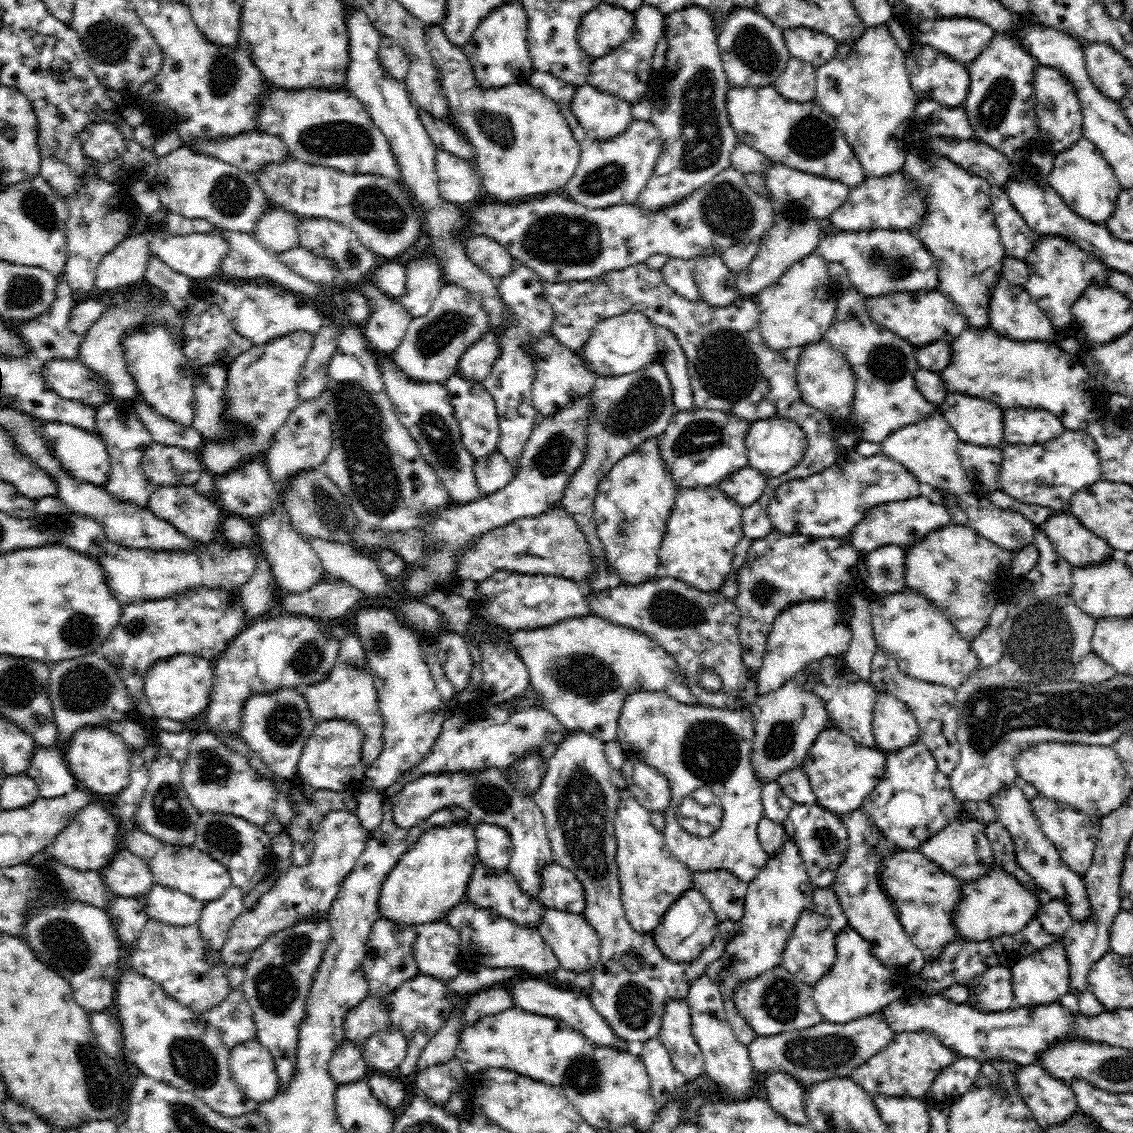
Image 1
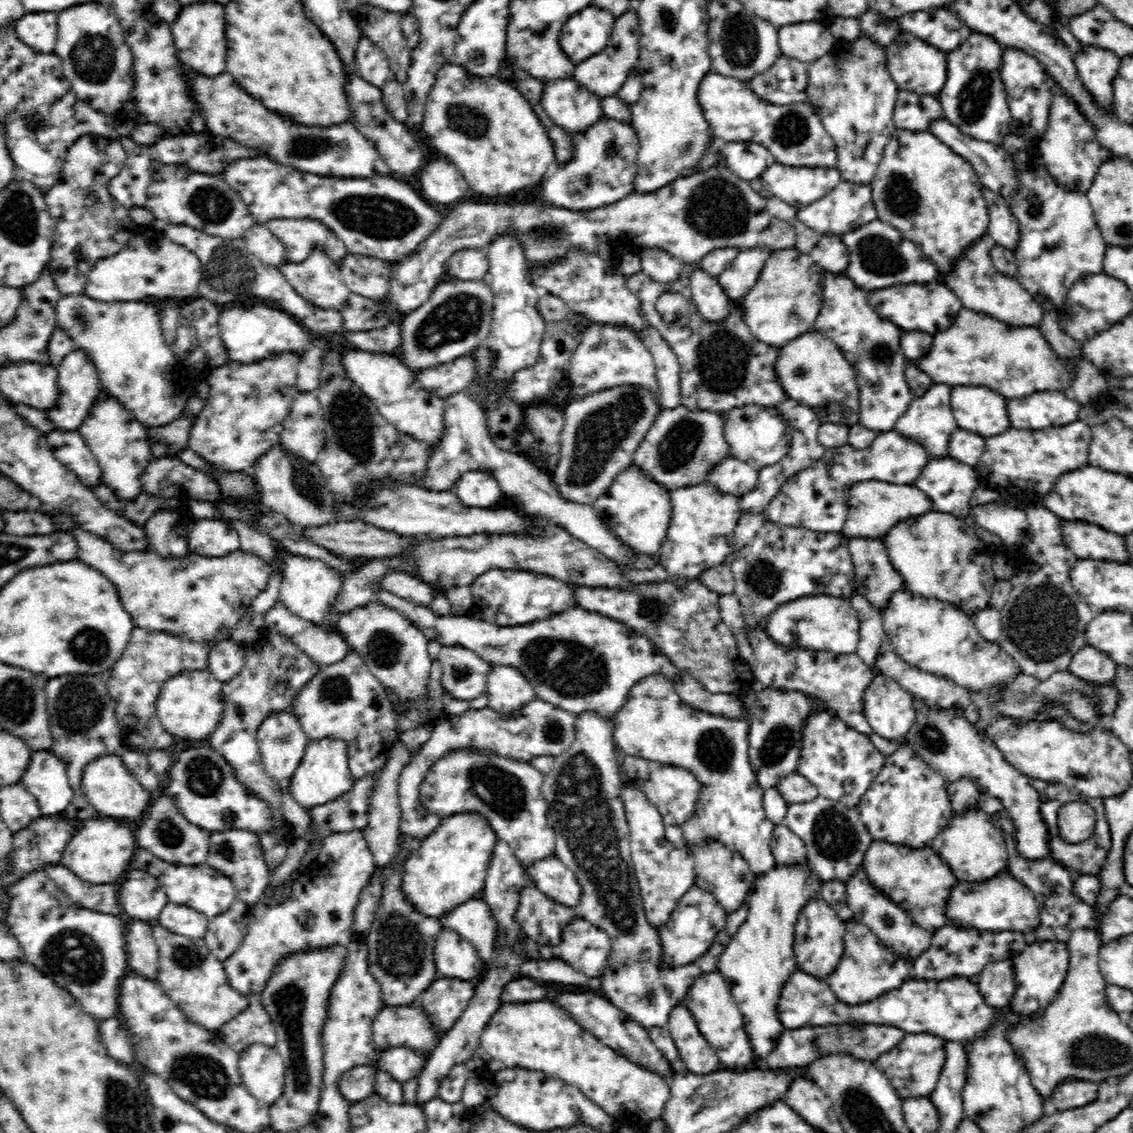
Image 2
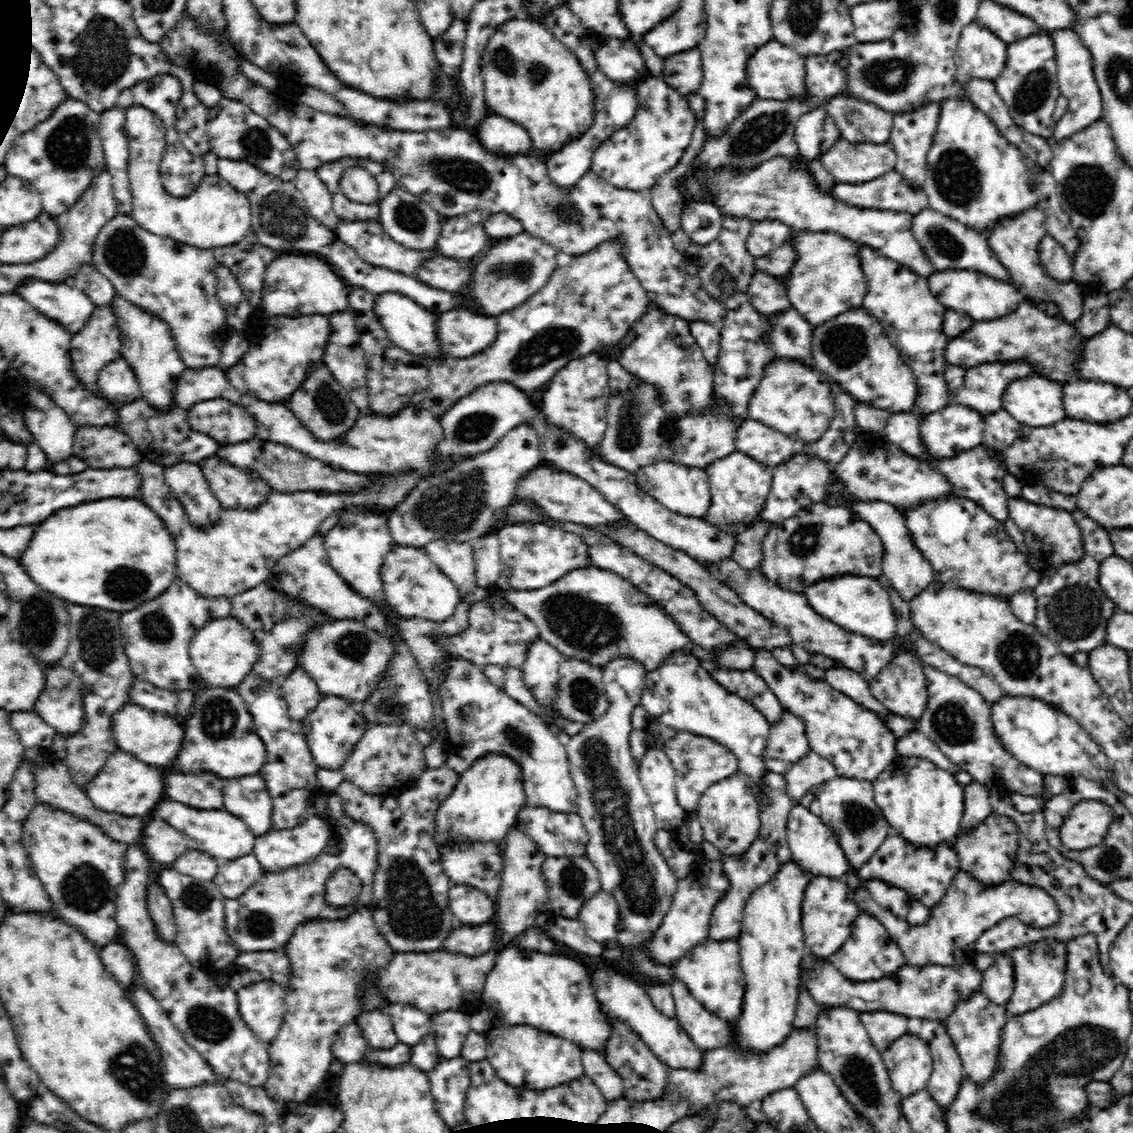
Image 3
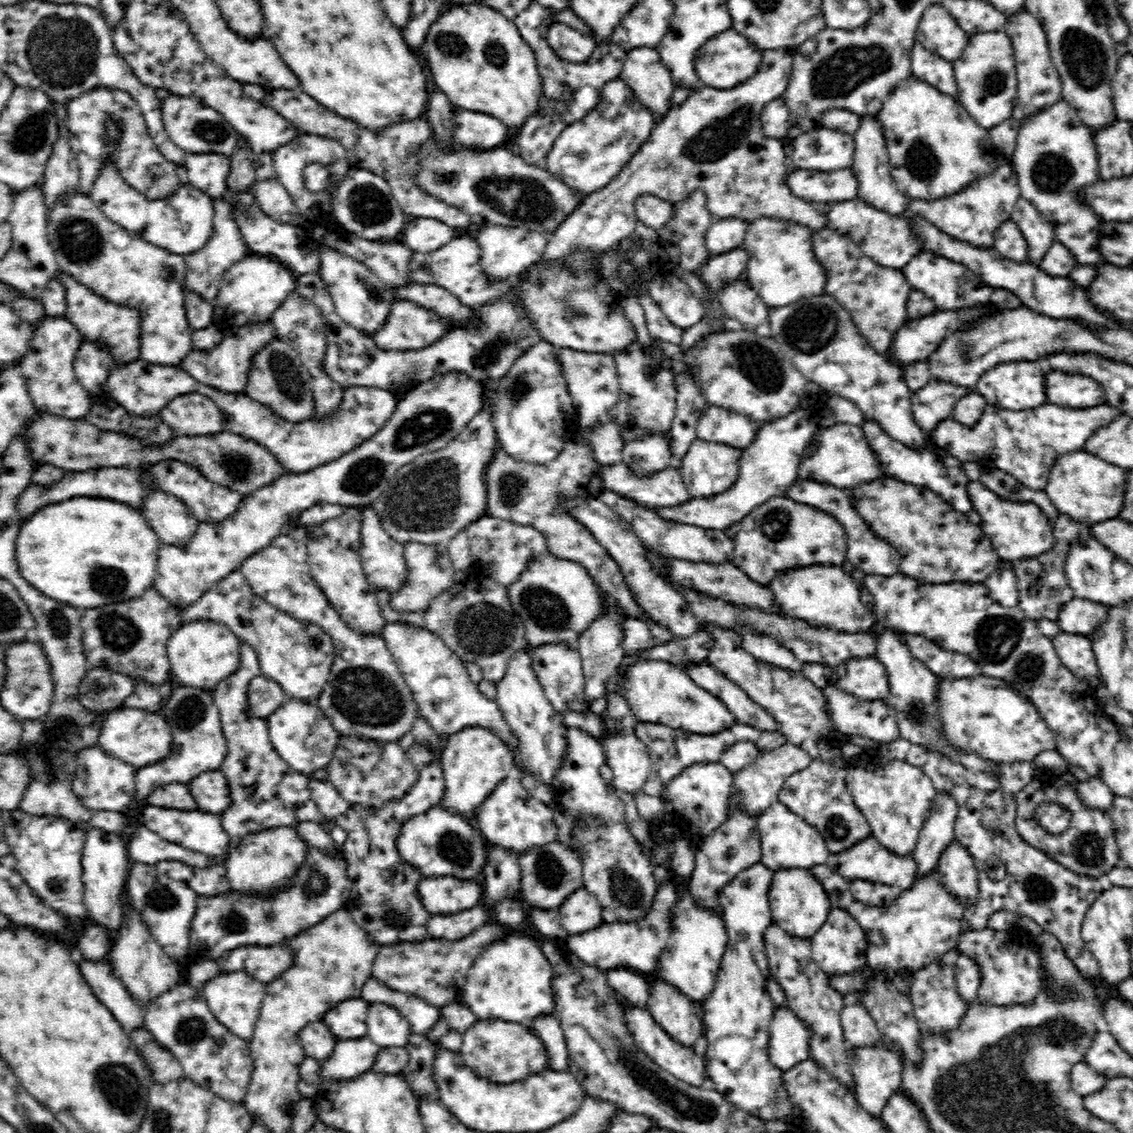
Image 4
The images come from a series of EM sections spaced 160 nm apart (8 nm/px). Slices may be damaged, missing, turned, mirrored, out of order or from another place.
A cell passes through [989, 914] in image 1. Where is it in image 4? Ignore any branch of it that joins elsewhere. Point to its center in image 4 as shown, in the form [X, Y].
[904, 938]

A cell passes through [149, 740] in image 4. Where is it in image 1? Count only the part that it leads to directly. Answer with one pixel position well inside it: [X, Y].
[100, 761]

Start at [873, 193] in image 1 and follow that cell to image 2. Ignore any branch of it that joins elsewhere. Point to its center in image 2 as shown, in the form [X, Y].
[848, 207]

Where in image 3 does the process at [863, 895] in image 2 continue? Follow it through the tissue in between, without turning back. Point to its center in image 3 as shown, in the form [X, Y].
[889, 898]

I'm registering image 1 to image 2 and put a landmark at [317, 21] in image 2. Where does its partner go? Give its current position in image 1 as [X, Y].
[337, 15]

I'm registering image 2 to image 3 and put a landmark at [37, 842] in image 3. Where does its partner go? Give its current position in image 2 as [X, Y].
[24, 913]

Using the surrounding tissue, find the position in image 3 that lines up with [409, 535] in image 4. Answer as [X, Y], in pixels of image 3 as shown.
[441, 543]

